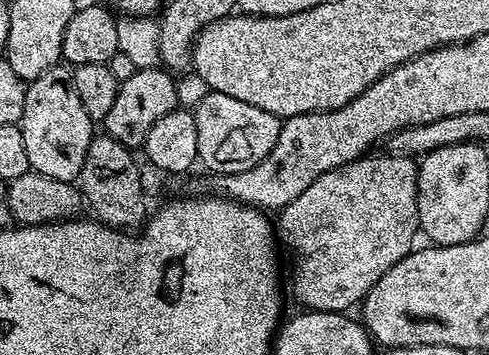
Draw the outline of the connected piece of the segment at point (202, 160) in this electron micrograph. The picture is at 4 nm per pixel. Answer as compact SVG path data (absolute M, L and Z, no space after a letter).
M209 91L198 101L197 107L192 108L195 117L195 129L199 129L199 149L197 158L200 166L213 171L214 176L224 176L243 173L245 170L257 166L275 148L279 138L282 120L276 115L267 113L263 109L255 109L255 105L247 105L247 101L239 101L236 97L227 97L227 93Z

